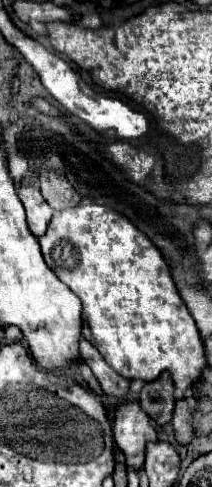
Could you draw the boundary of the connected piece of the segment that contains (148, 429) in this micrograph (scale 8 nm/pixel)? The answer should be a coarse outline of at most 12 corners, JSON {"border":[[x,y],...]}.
{"border":[[138,403],[122,405],[114,443],[126,467],[140,471],[144,447],[156,441],[150,417]]}

